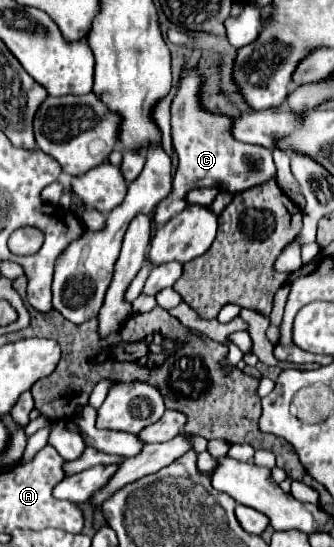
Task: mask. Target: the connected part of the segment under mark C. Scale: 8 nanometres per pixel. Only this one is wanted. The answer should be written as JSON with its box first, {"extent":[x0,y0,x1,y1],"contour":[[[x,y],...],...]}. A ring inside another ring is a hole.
{"extent":[153,72,277,226],"contour":[[[187,72],[181,80],[181,86],[171,106],[171,136],[177,154],[177,170],[173,178],[173,192],[155,208],[153,222],[157,226],[163,226],[171,216],[179,214],[187,206],[183,196],[193,188],[217,186],[221,192],[241,194],[253,186],[277,180],[271,150],[265,150],[265,146],[237,142],[229,134],[231,120],[201,110],[197,106],[197,92],[199,92],[199,78],[195,72]]]}

